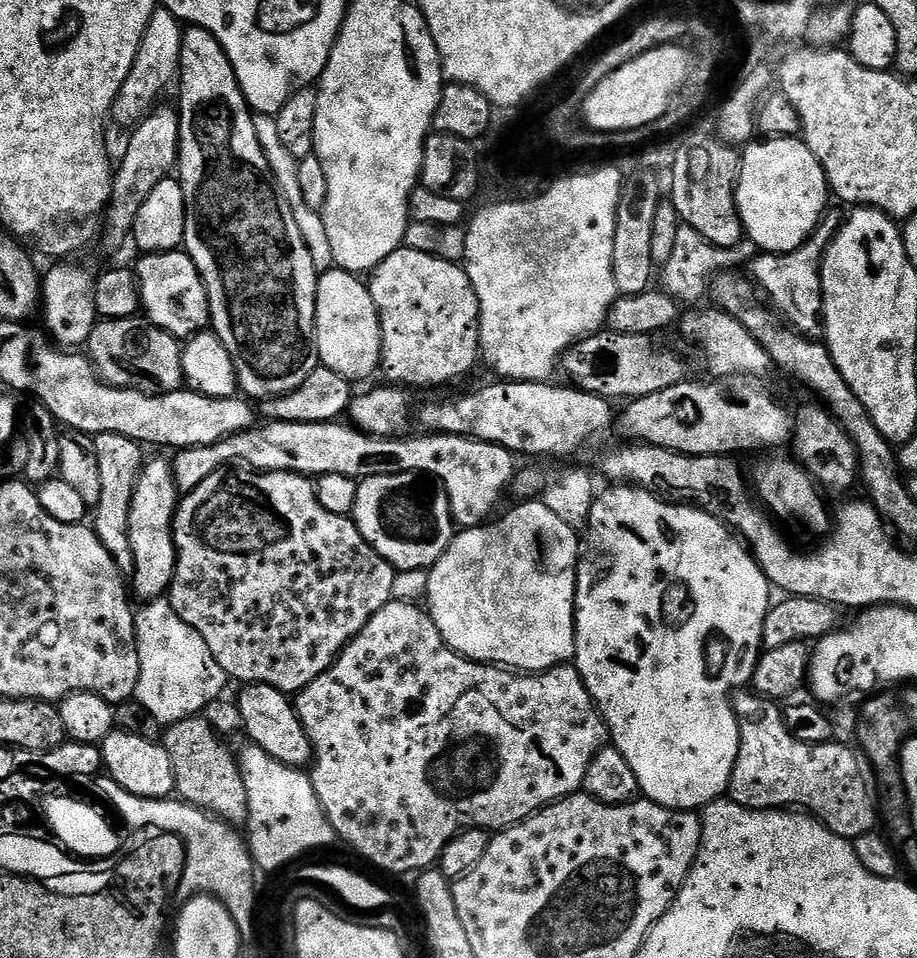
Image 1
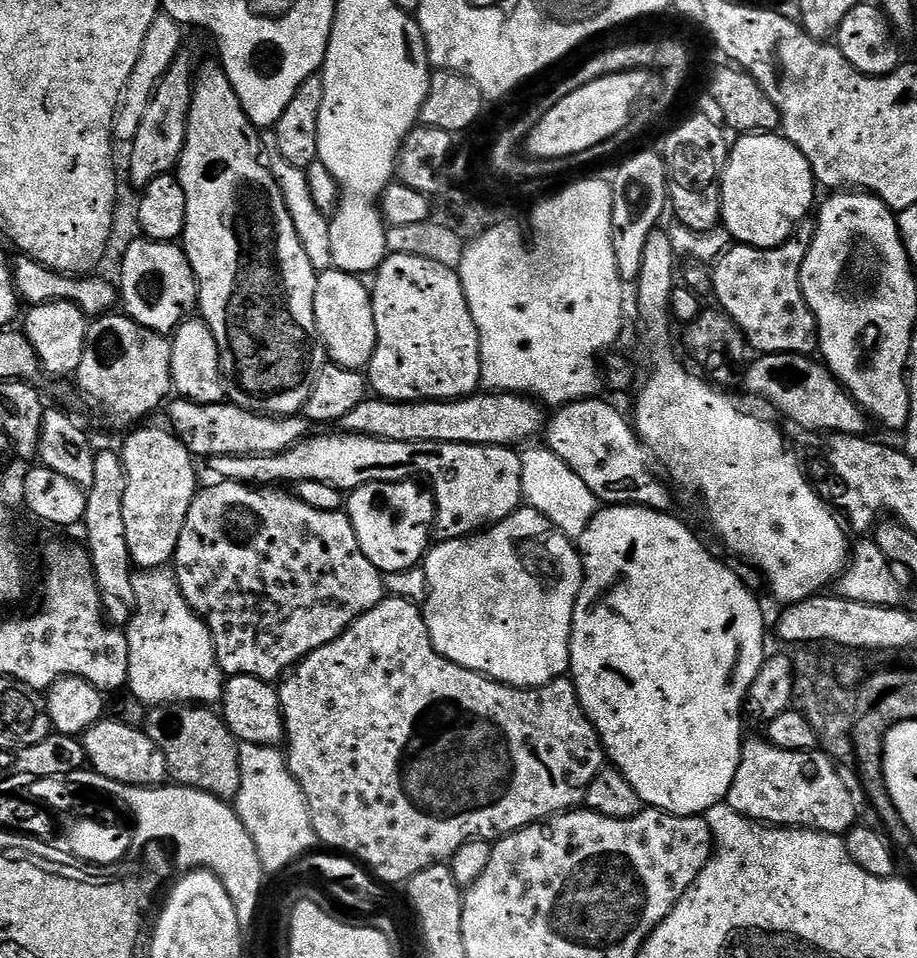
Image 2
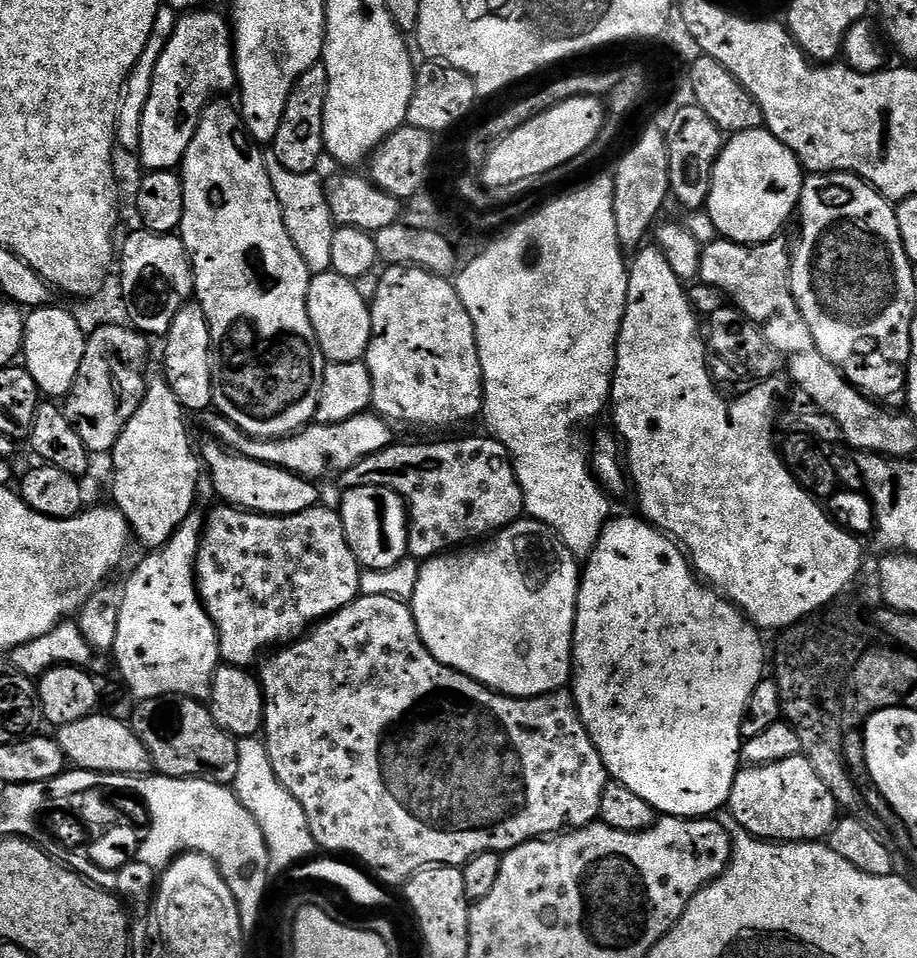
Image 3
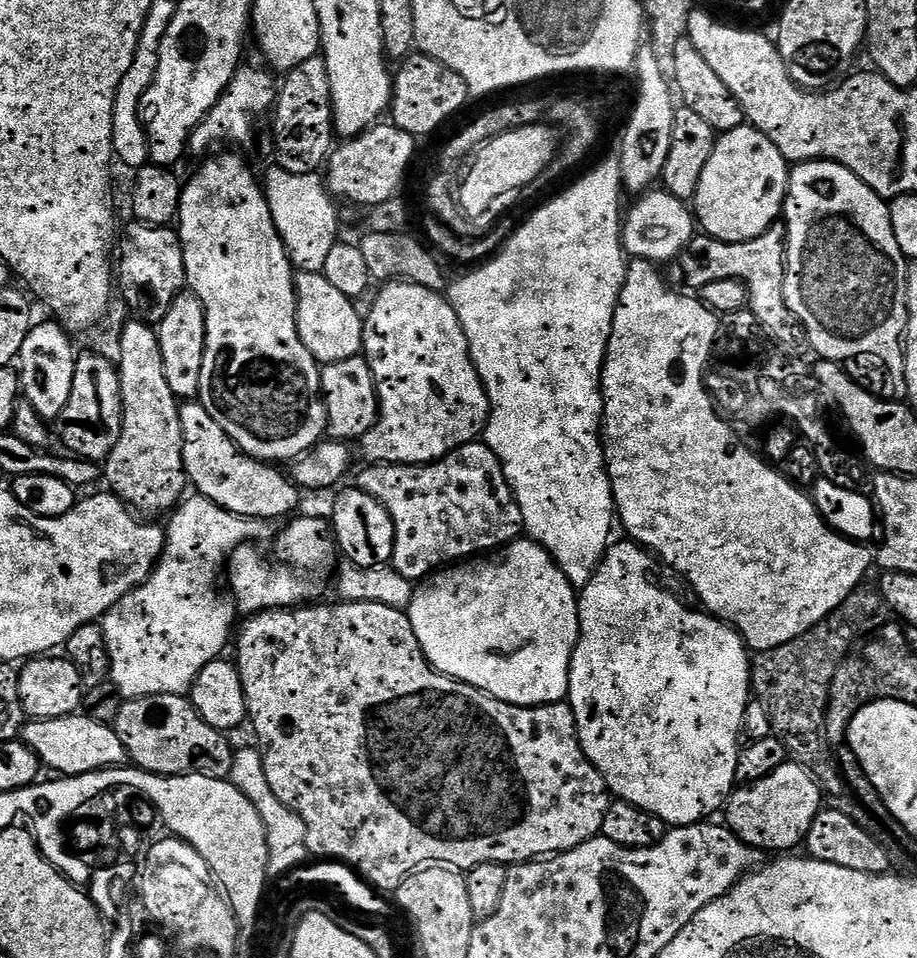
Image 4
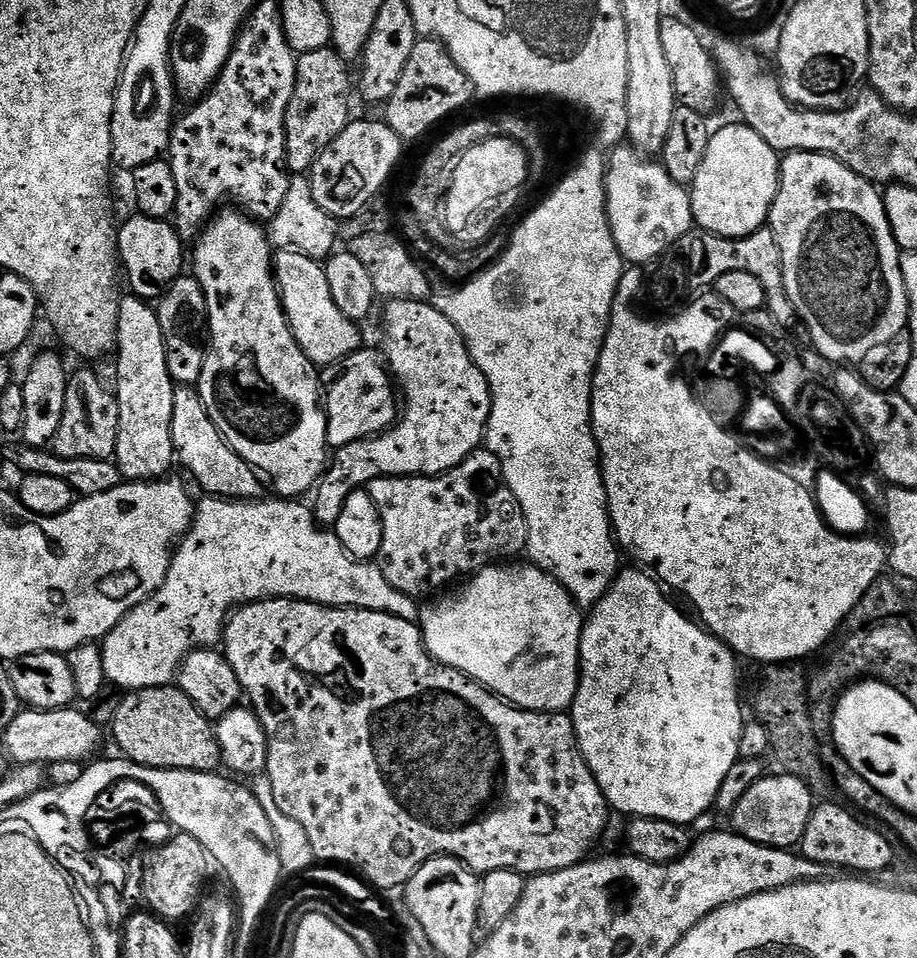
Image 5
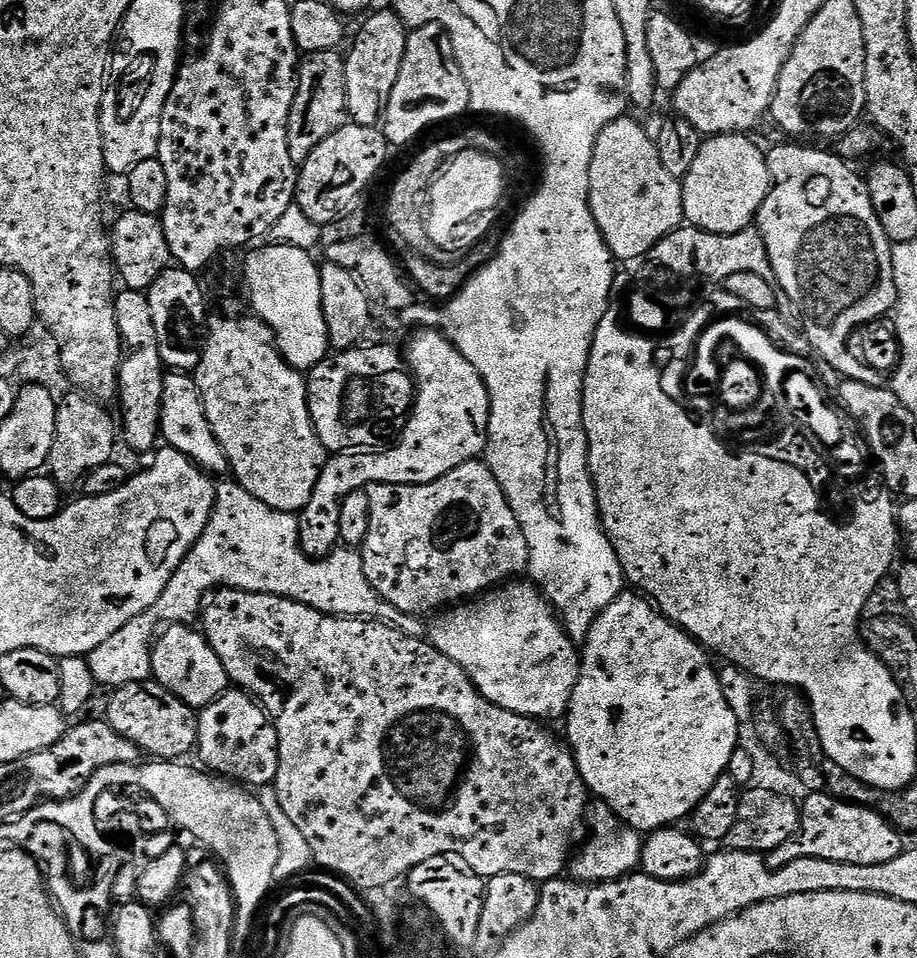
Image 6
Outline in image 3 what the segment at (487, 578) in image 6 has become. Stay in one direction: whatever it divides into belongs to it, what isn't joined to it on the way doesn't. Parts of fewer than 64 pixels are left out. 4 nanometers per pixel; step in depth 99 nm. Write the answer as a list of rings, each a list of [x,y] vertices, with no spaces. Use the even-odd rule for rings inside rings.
[[[472,436],[469,440],[444,440],[441,444],[400,444],[400,442],[394,442],[386,450],[362,458],[362,462],[358,462],[350,470],[343,472],[342,480],[344,480],[343,487],[345,489],[378,486],[379,488],[394,490],[404,499],[405,504],[408,506],[408,556],[417,562],[431,560],[434,556],[447,553],[449,550],[459,549],[469,542],[483,541],[485,538],[499,532],[501,528],[507,528],[509,524],[515,524],[517,520],[525,515],[524,495],[520,489],[520,483],[516,477],[510,453],[498,441],[491,438],[483,440],[480,436]]]

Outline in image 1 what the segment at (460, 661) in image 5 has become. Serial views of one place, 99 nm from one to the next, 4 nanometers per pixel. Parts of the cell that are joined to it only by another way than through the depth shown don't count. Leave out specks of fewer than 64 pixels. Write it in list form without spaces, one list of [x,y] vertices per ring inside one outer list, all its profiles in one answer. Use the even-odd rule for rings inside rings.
[[[520,502],[515,506],[517,508],[510,509],[501,520],[493,519],[491,522],[481,524],[479,528],[466,528],[453,535],[442,558],[438,558],[438,562],[428,573],[426,608],[433,622],[438,626],[445,644],[453,648],[458,655],[482,664],[503,666],[505,669],[515,670],[520,674],[535,674],[545,672],[548,668],[556,668],[560,664],[567,664],[576,655],[575,570],[576,561],[580,558],[582,540],[573,525],[562,522],[562,518],[558,518],[558,514],[554,514],[554,510],[550,510],[543,502]]]

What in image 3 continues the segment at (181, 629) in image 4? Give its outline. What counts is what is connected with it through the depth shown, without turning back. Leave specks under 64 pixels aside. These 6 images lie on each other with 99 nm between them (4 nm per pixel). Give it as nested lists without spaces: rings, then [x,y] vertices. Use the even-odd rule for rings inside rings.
[[[188,516],[161,548],[147,553],[148,557],[133,570],[132,577],[122,584],[118,638],[114,638],[112,652],[120,667],[120,676],[130,690],[128,692],[137,701],[153,700],[159,696],[199,697],[199,692],[207,693],[211,689],[216,669],[222,664],[220,635],[196,592],[196,555],[202,535],[202,520],[198,516]]]

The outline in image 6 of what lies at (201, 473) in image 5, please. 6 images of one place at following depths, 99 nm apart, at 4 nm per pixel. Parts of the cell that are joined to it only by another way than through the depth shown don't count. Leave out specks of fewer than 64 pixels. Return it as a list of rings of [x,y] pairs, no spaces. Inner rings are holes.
[[[172,372],[164,377],[162,410],[160,411],[160,435],[169,448],[178,450],[190,457],[198,467],[209,474],[229,471],[228,459],[206,418],[204,403],[200,397],[200,387],[195,379],[186,372]]]

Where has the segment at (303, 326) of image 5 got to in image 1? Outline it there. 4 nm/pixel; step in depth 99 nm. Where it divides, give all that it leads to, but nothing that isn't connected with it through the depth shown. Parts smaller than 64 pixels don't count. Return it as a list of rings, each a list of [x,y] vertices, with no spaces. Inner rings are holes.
[[[338,267],[323,273],[316,281],[316,353],[320,356],[320,364],[334,370],[334,374],[342,374],[342,378],[359,382],[381,367],[380,342],[380,319],[367,283],[359,275]]]

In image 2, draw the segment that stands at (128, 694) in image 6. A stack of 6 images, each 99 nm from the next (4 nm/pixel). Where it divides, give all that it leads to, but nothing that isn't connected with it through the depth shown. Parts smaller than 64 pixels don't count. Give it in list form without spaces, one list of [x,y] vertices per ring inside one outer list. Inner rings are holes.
[[[188,702],[149,707],[142,731],[162,750],[169,777],[177,785],[197,788],[225,802],[235,801],[238,786],[242,786],[242,770],[238,766],[240,744],[223,715],[215,716],[208,708],[196,707],[200,706]]]

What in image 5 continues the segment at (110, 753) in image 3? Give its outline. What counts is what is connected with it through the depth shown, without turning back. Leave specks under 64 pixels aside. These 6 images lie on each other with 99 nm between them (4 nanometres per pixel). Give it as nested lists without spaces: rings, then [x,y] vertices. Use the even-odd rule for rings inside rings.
[[[69,706],[66,708],[59,708],[58,710],[50,710],[49,712],[38,712],[35,710],[21,710],[21,712],[14,718],[14,722],[10,722],[10,726],[2,733],[2,744],[3,751],[7,752],[9,761],[15,762],[17,765],[22,764],[38,764],[41,766],[49,766],[48,764],[72,764],[75,760],[84,760],[87,761],[89,758],[87,756],[92,756],[96,752],[96,747],[100,744],[100,734],[102,734],[102,728],[96,725],[90,720],[90,718],[83,711],[81,713],[76,706]]]

